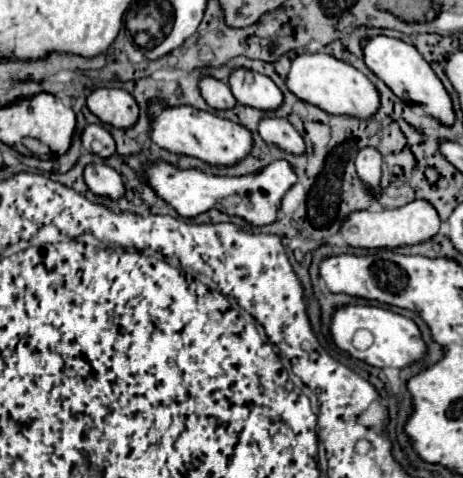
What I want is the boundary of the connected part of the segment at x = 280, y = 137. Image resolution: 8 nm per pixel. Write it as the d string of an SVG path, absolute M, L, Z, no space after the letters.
M264 118L260 120L260 128L258 128L260 136L268 142L278 146L280 150L288 152L288 154L304 154L306 152L306 144L304 138L298 134L298 130L284 118Z

